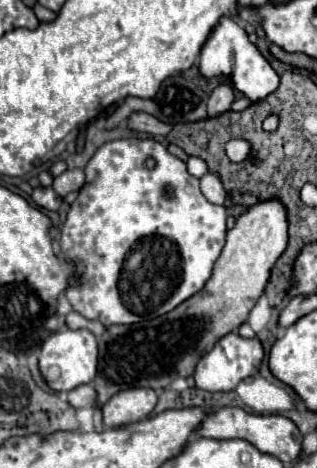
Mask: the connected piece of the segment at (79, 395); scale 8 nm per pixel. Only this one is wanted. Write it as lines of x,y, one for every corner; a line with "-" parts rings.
79,385
67,395
69,403
79,409
79,407
95,407
97,403
97,391
91,385

